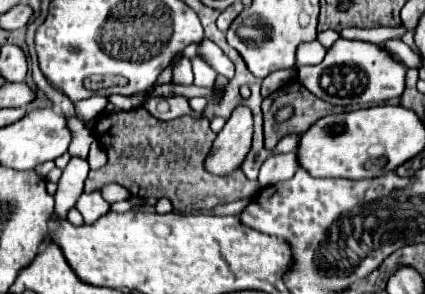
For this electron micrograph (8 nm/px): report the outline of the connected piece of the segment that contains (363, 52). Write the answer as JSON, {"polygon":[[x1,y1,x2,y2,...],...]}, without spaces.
{"polygon":[[339,38,327,50,327,56,321,64,299,68,299,82,303,80,303,86,311,94,329,104,351,106,399,98,405,88,405,72,407,68,401,62,397,62,389,52,385,52,381,46]]}

